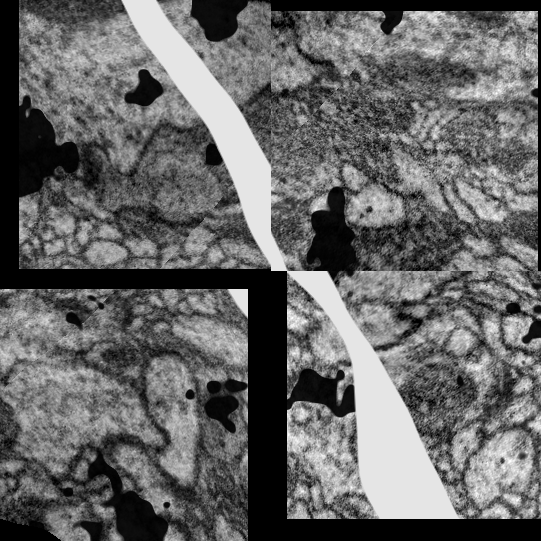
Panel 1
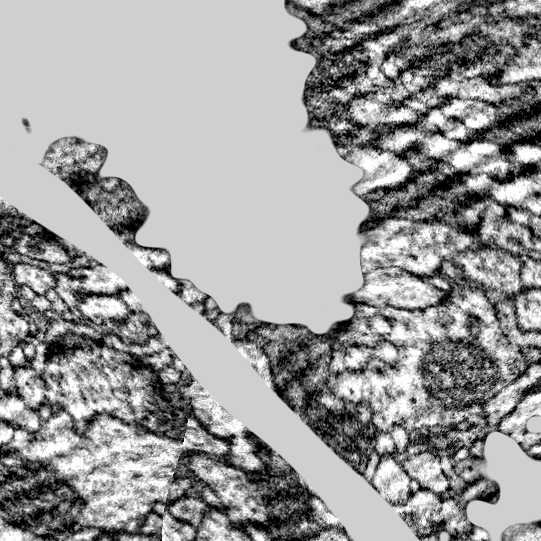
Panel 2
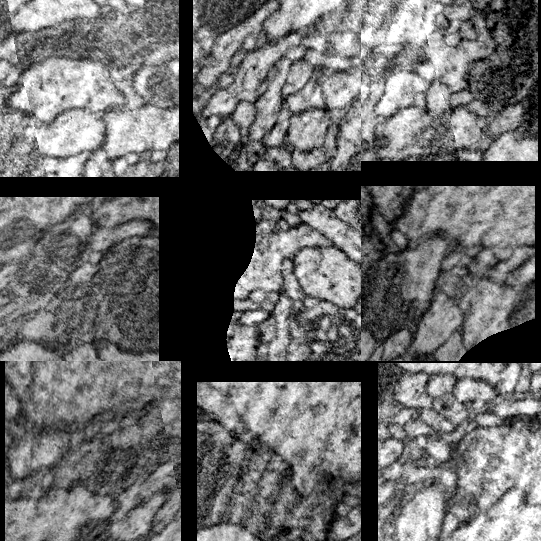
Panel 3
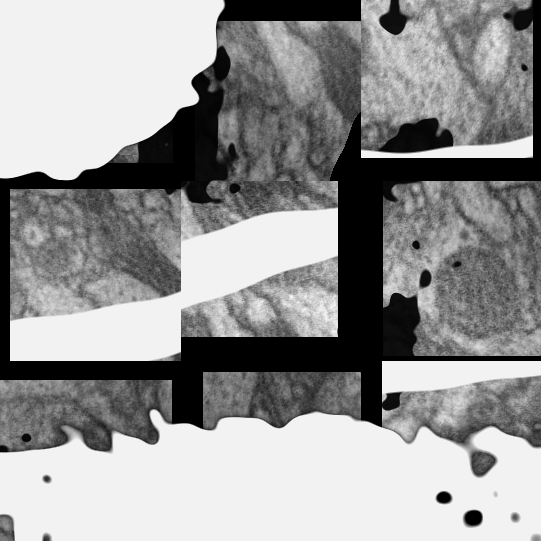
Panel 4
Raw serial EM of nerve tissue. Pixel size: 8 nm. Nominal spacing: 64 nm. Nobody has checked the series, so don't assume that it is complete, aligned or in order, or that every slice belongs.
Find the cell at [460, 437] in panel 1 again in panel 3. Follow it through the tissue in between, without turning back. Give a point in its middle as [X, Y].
[344, 237]

